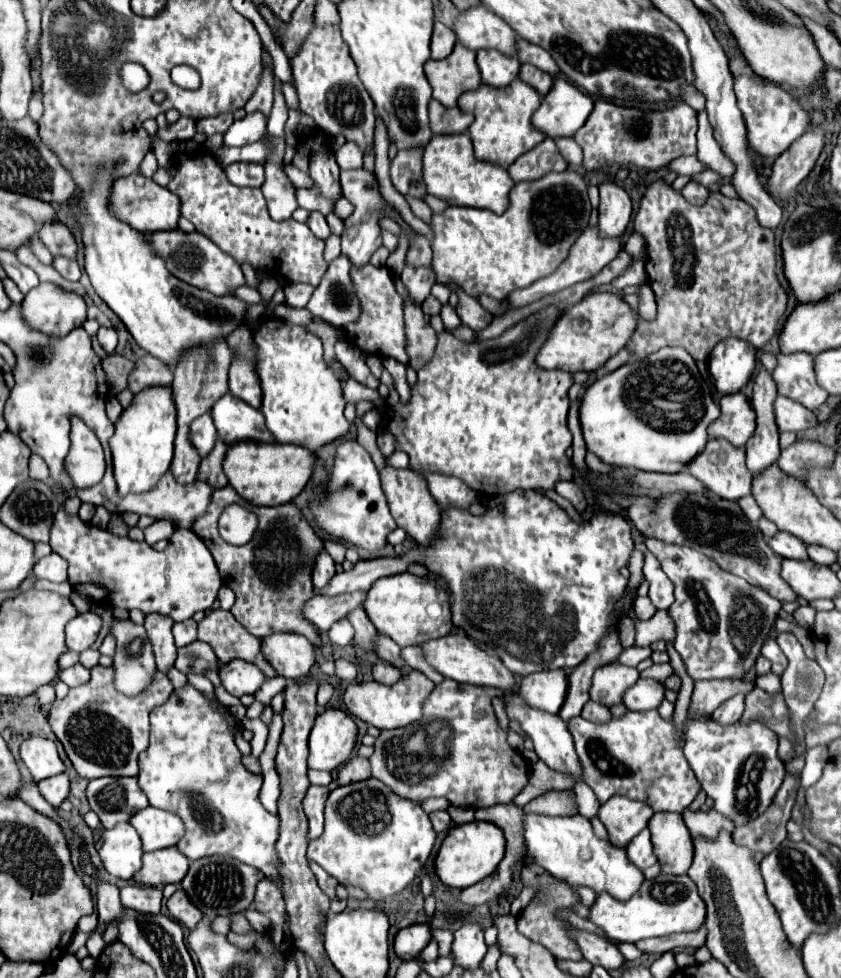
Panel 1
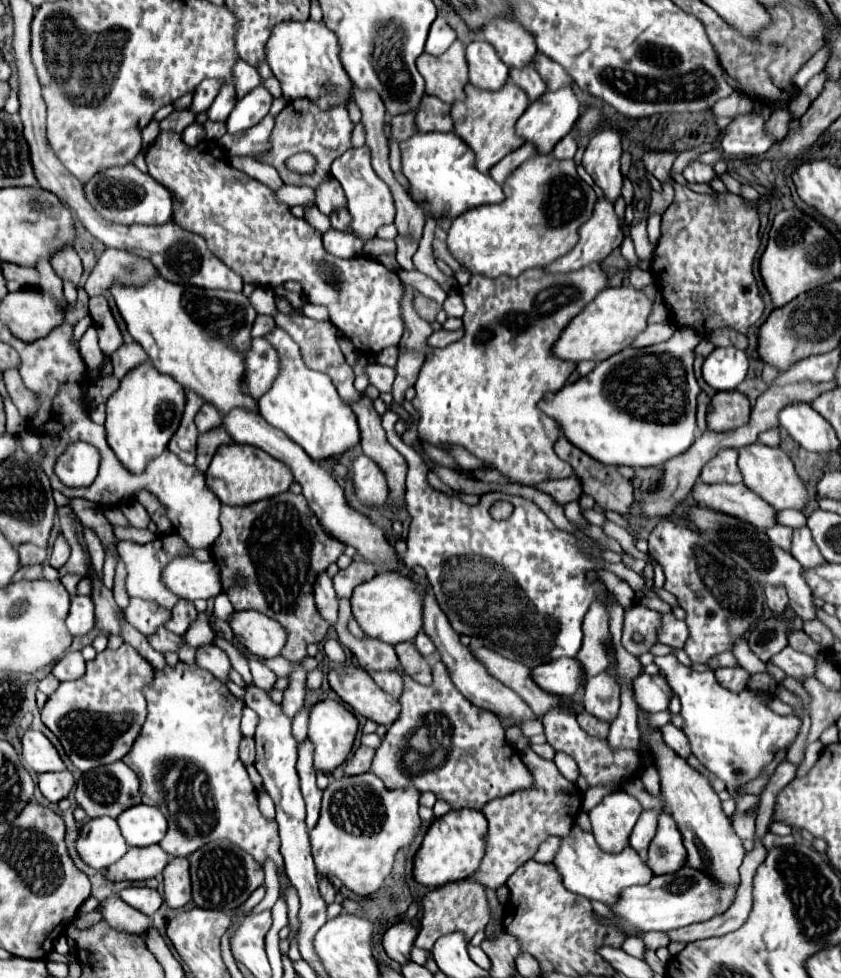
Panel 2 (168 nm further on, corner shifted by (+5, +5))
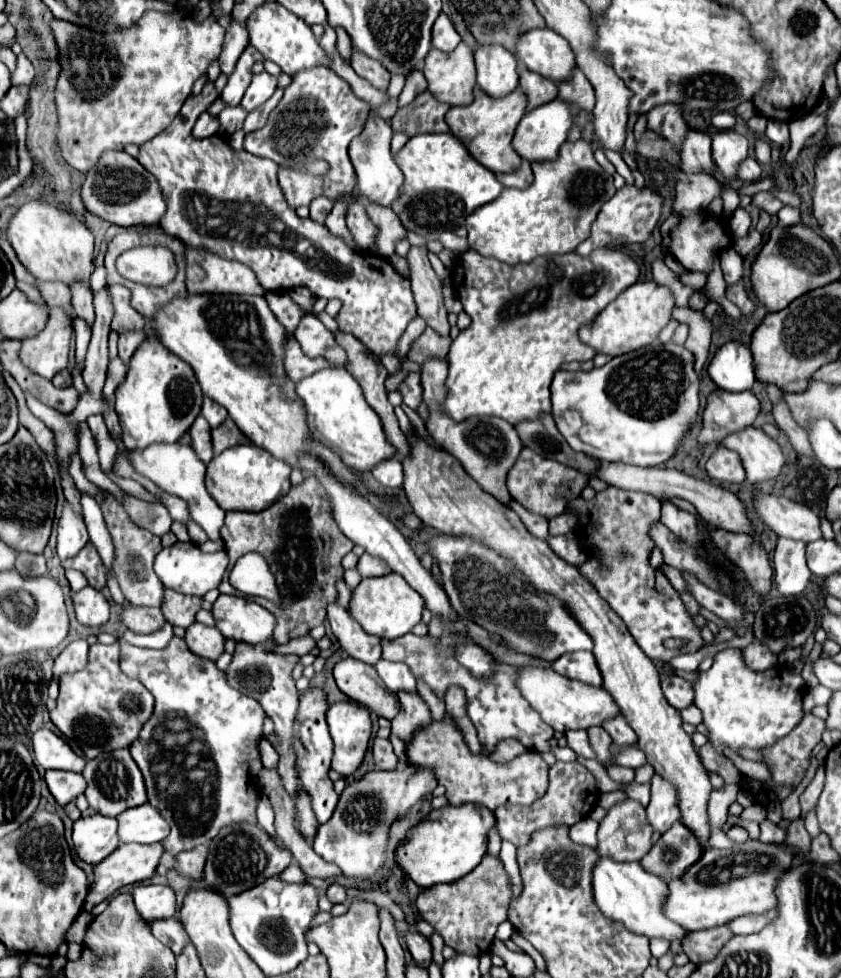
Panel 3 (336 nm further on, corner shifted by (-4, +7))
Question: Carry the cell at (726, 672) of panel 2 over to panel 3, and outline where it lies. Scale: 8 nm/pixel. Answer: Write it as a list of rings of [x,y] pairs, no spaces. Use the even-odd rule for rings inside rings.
[[[752,641],[748,647],[742,649],[742,659],[752,671],[764,671],[776,665],[776,655],[772,655],[760,641]]]

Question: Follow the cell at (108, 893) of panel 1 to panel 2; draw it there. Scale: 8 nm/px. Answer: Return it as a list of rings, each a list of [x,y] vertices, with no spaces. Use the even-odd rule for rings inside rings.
[[[115,895],[101,903],[101,911],[103,911],[103,919],[117,931],[143,935],[151,927],[151,917],[135,911]]]

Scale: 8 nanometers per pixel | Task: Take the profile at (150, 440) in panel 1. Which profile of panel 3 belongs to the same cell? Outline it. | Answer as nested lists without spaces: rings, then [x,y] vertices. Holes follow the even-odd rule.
[[[146,339],[134,353],[126,381],[116,389],[116,413],[122,425],[122,443],[144,449],[150,443],[176,443],[200,415],[202,391],[188,363],[168,353],[158,341]]]

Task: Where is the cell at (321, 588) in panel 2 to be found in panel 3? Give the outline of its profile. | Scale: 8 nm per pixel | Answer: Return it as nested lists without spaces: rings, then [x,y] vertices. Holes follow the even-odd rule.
[[[336,601],[328,603],[326,607],[328,611],[328,621],[332,625],[332,631],[338,639],[338,643],[342,645],[342,649],[358,659],[364,661],[368,665],[374,665],[380,657],[382,657],[382,647],[380,647],[380,639],[366,633],[352,617],[348,607],[338,605]]]

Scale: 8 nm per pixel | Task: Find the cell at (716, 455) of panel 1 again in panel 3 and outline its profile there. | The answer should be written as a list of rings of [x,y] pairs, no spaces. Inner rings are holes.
[[[718,447],[714,455],[706,463],[706,471],[710,479],[714,481],[726,481],[726,483],[744,483],[746,481],[746,471],[742,467],[740,455],[726,449]]]

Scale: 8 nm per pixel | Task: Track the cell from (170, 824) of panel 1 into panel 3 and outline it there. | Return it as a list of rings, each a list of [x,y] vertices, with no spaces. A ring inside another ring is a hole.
[[[148,803],[128,809],[116,819],[120,823],[118,835],[122,843],[156,843],[166,839],[170,833],[170,825],[164,821],[160,811]]]

